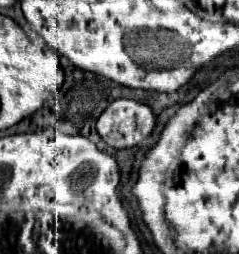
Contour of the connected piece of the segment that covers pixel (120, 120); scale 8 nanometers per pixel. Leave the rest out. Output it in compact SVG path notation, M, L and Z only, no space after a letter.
M114 100L98 118L96 130L112 148L130 148L142 142L154 128L150 106L136 100Z

